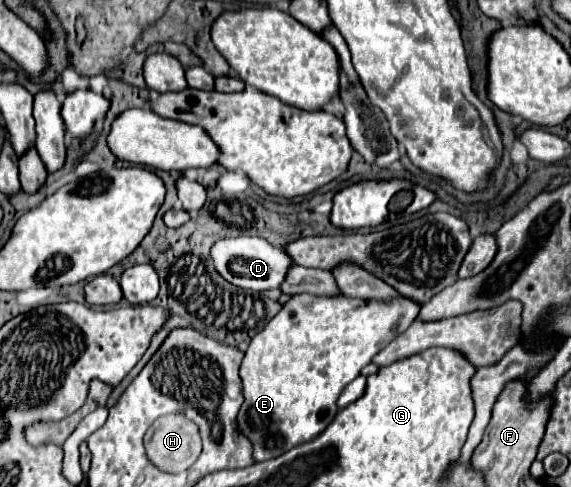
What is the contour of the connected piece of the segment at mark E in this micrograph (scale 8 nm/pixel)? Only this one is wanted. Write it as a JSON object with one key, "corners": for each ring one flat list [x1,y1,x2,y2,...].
{"corners":[[312,294,292,296,290,302,258,332,240,366,240,378,244,386,244,404,238,412,238,428,254,446,254,462,264,462,276,458,294,446,314,440,336,416,336,400,360,370,372,362,372,358,386,348,396,336,406,332,410,324,418,318,420,308,412,300,392,300,392,304,382,304,376,300,356,300,348,296,322,298]]}

